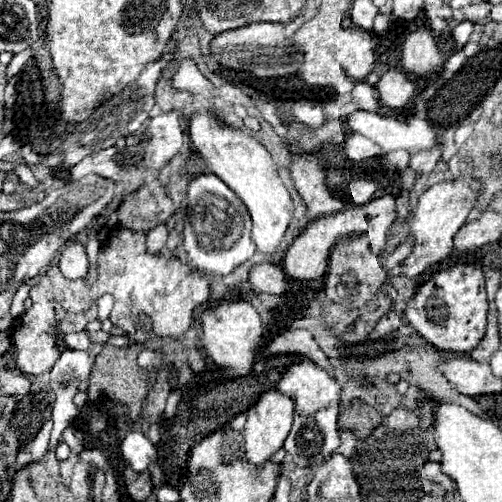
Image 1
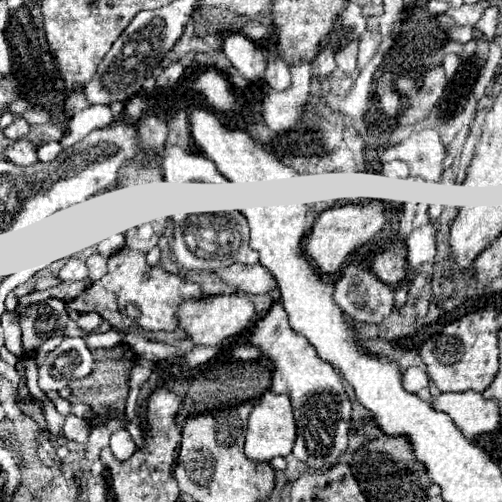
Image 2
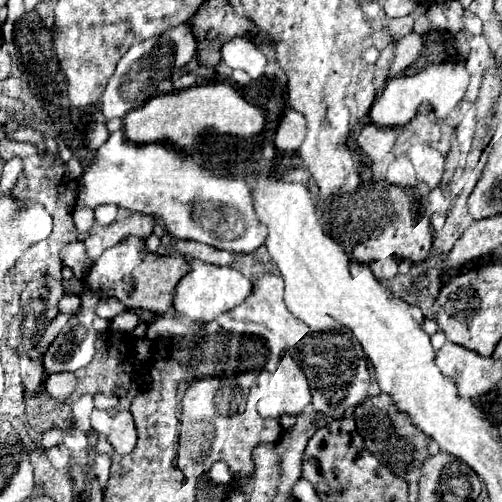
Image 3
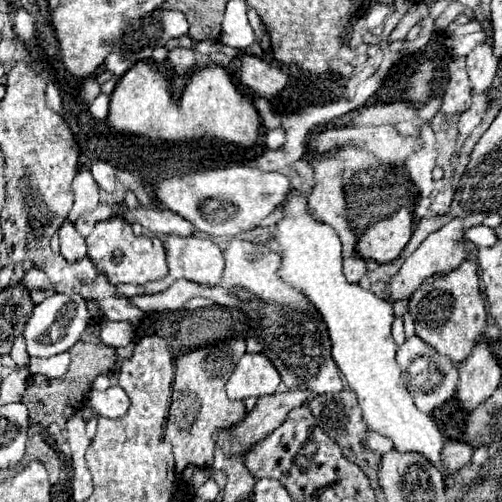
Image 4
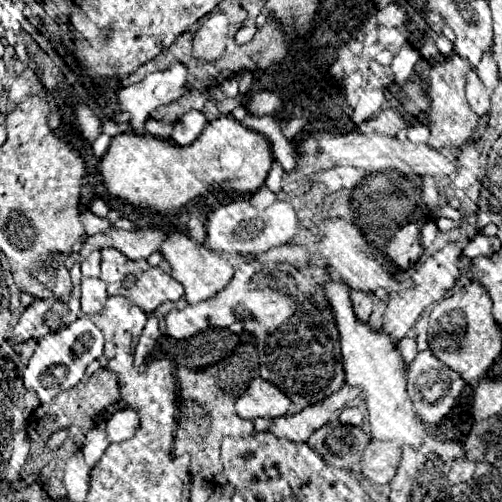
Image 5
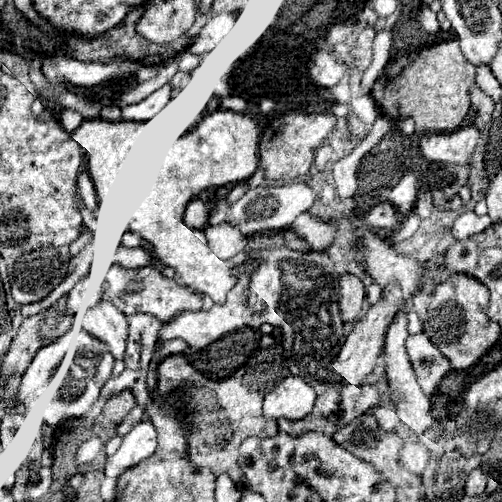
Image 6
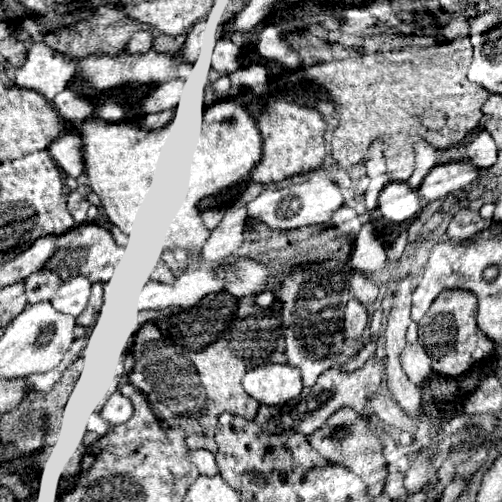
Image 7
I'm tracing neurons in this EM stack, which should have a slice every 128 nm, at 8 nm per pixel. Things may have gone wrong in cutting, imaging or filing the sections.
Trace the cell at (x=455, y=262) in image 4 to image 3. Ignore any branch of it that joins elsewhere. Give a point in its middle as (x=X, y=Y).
(x=483, y=238)

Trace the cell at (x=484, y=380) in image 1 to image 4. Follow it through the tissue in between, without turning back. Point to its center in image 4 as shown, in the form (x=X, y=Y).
(x=429, y=377)

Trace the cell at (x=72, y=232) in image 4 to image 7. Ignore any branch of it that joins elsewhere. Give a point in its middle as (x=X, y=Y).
(x=72, y=297)

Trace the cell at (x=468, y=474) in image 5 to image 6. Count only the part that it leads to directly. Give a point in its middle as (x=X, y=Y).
(x=476, y=485)

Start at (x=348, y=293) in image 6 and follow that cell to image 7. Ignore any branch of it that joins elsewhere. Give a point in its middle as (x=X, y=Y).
(x=355, y=315)

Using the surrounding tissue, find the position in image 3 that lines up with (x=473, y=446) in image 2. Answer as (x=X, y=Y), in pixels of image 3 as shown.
(x=486, y=404)

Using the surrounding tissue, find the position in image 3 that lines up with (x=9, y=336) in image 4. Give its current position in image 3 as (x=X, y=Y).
(x=20, y=357)

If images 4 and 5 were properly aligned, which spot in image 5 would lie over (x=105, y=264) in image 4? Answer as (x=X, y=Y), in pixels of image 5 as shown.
(x=119, y=293)

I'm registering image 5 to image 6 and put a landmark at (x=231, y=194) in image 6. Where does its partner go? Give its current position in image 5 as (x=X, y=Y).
(x=238, y=208)

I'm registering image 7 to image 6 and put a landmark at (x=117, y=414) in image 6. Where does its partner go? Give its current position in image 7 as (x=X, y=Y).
(x=70, y=379)

